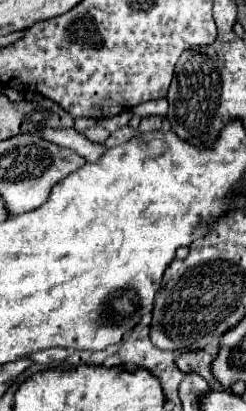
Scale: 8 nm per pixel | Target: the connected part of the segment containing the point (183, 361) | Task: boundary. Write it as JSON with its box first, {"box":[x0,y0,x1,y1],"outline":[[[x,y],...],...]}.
{"box":[177,351,215,385],"outline":[[[189,351],[189,353],[181,353],[177,357],[177,367],[183,373],[197,373],[201,375],[209,385],[215,383],[215,377],[211,373],[211,365],[213,365],[213,355],[207,351]]]}

